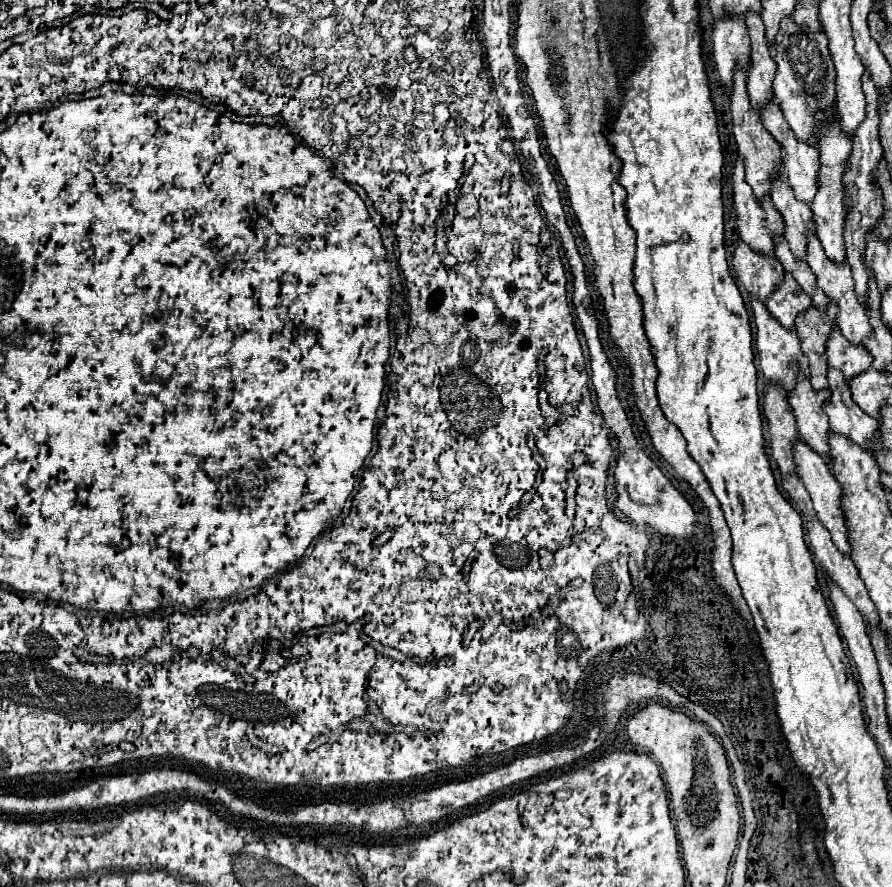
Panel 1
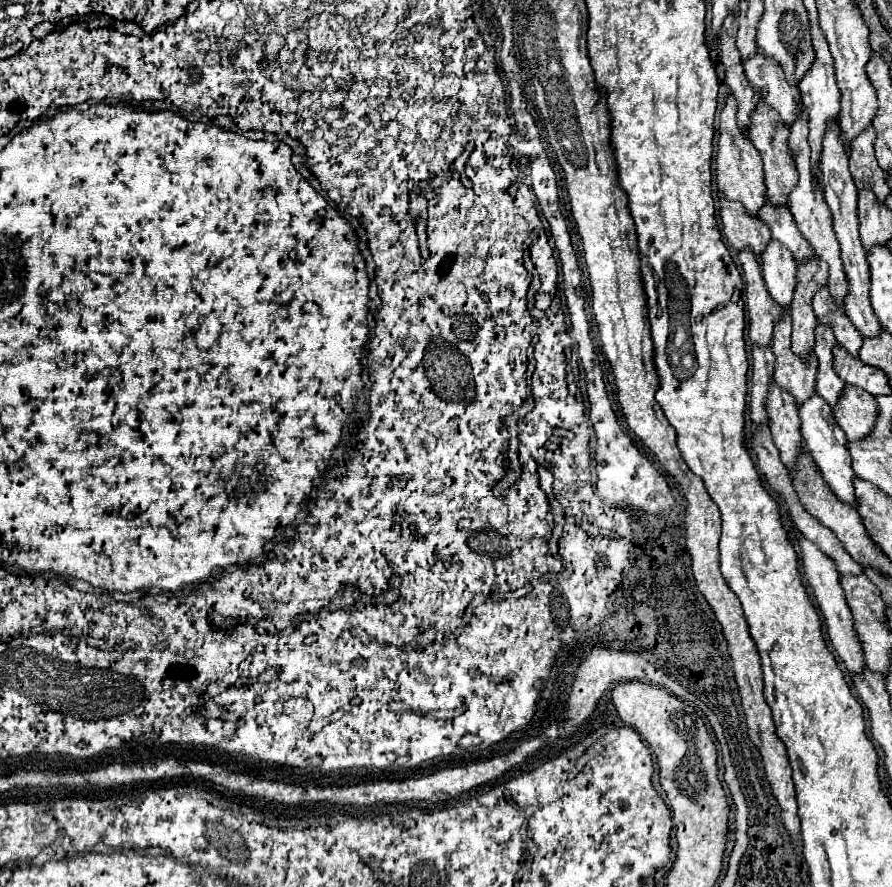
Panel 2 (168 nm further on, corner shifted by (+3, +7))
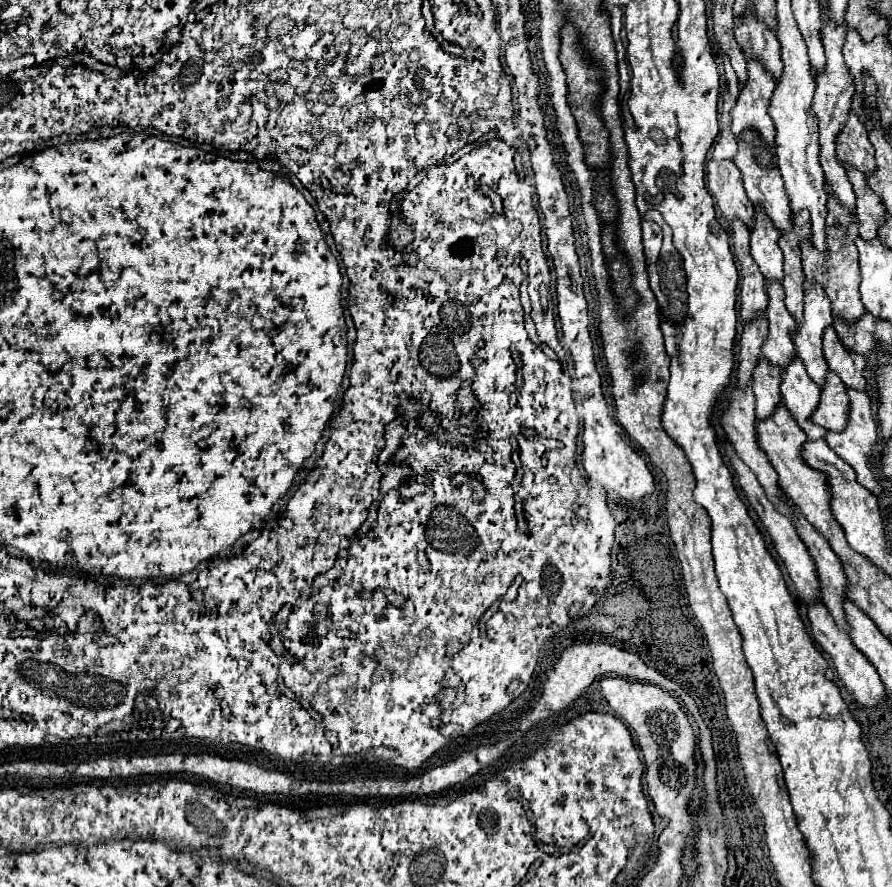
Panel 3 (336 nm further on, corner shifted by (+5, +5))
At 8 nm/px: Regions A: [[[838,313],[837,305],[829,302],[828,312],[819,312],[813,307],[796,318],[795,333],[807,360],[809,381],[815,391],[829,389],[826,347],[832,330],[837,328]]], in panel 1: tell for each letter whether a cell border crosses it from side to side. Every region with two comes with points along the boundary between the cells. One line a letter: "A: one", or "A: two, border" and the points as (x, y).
A: one

